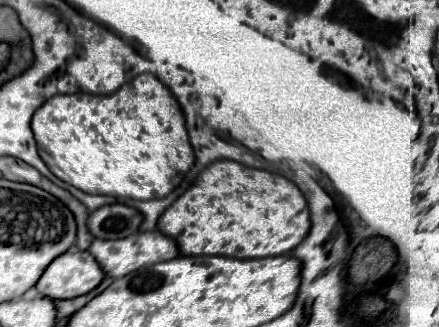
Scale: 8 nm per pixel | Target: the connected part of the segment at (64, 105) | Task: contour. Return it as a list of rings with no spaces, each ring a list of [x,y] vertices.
[[[140,74],[110,96],[66,94],[46,100],[32,116],[38,154],[62,182],[86,192],[114,198],[152,200],[168,196],[194,164],[194,152],[184,126],[184,114],[172,92],[154,76]]]

